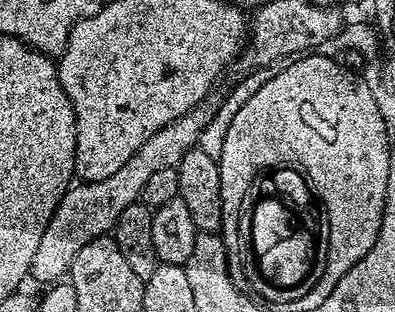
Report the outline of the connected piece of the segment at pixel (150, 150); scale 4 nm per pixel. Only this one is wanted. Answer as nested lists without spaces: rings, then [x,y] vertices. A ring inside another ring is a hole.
[[[203,102],[195,106],[191,112],[176,118],[168,126],[156,130],[116,174],[104,178],[100,182],[75,183],[60,198],[52,218],[48,222],[48,230],[44,230],[44,235],[40,238],[40,246],[36,250],[36,258],[32,258],[30,267],[30,276],[41,286],[49,286],[55,282],[61,281],[69,273],[72,262],[88,242],[96,238],[113,233],[116,222],[128,206],[139,203],[144,185],[152,174],[157,174],[159,170],[168,170],[177,168],[178,163],[188,154],[188,150],[196,147],[204,128],[212,122],[215,105],[210,102]]]

